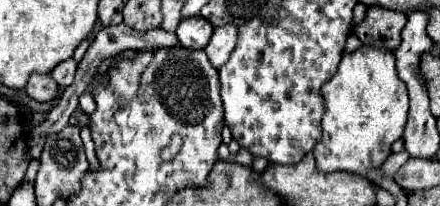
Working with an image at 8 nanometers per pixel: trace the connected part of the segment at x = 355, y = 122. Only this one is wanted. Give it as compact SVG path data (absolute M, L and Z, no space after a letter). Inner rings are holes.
M361 46L355 52L343 54L337 72L323 84L321 96L325 104L321 120L323 136L313 148L317 170L353 172L375 180L385 188L385 178L381 176L379 166L391 154L391 144L403 136L409 114L407 86L397 76L393 52Z

